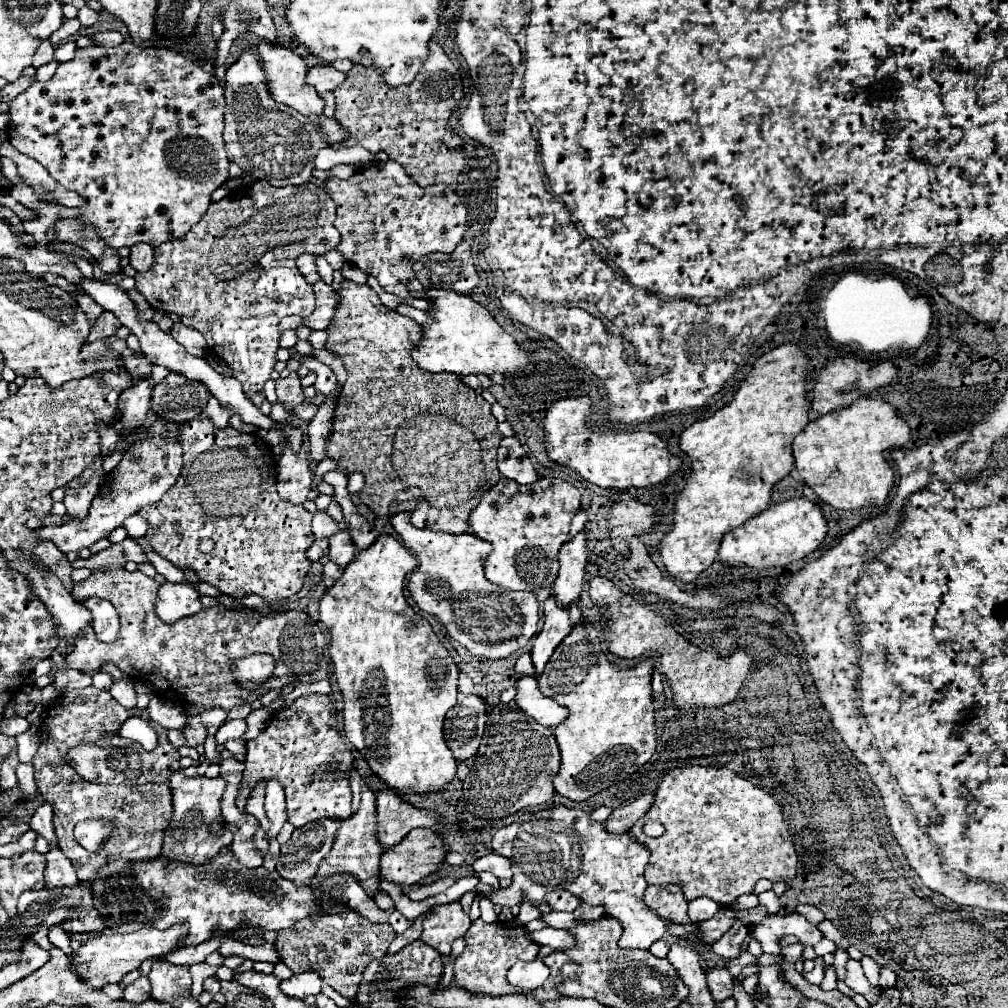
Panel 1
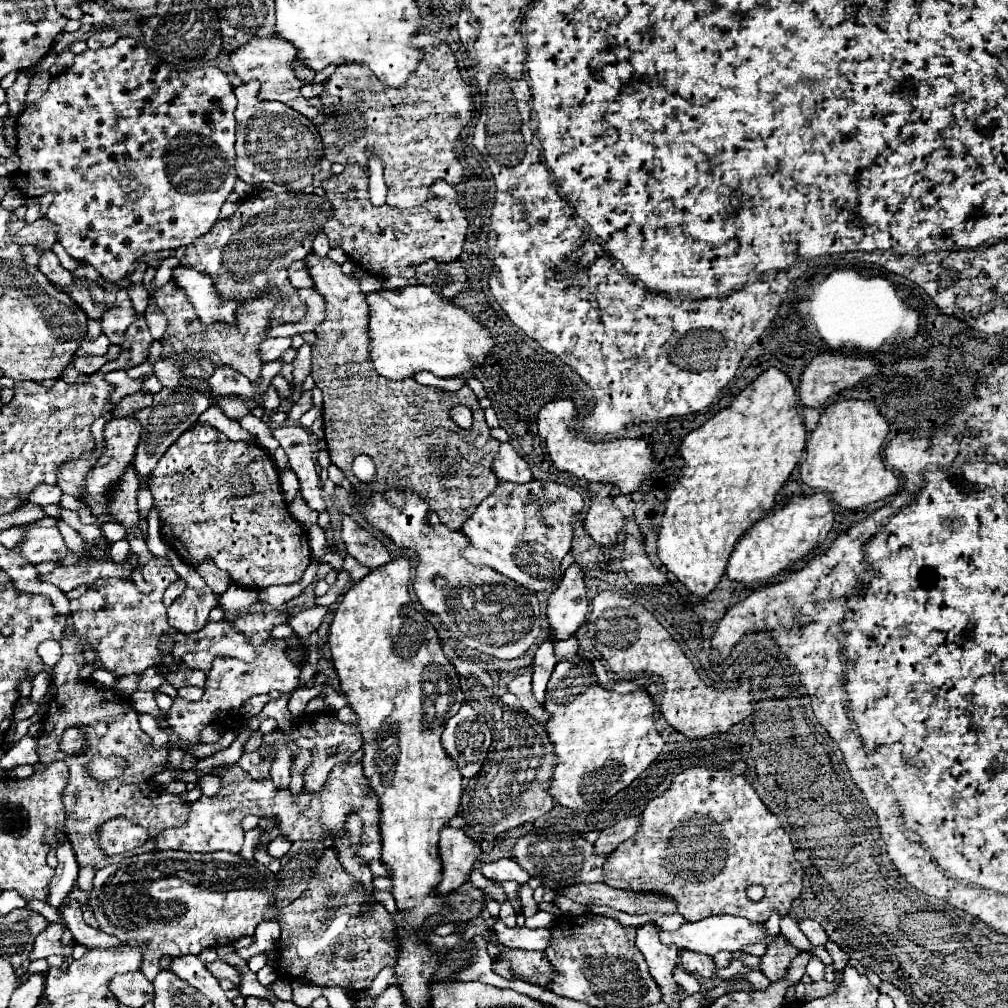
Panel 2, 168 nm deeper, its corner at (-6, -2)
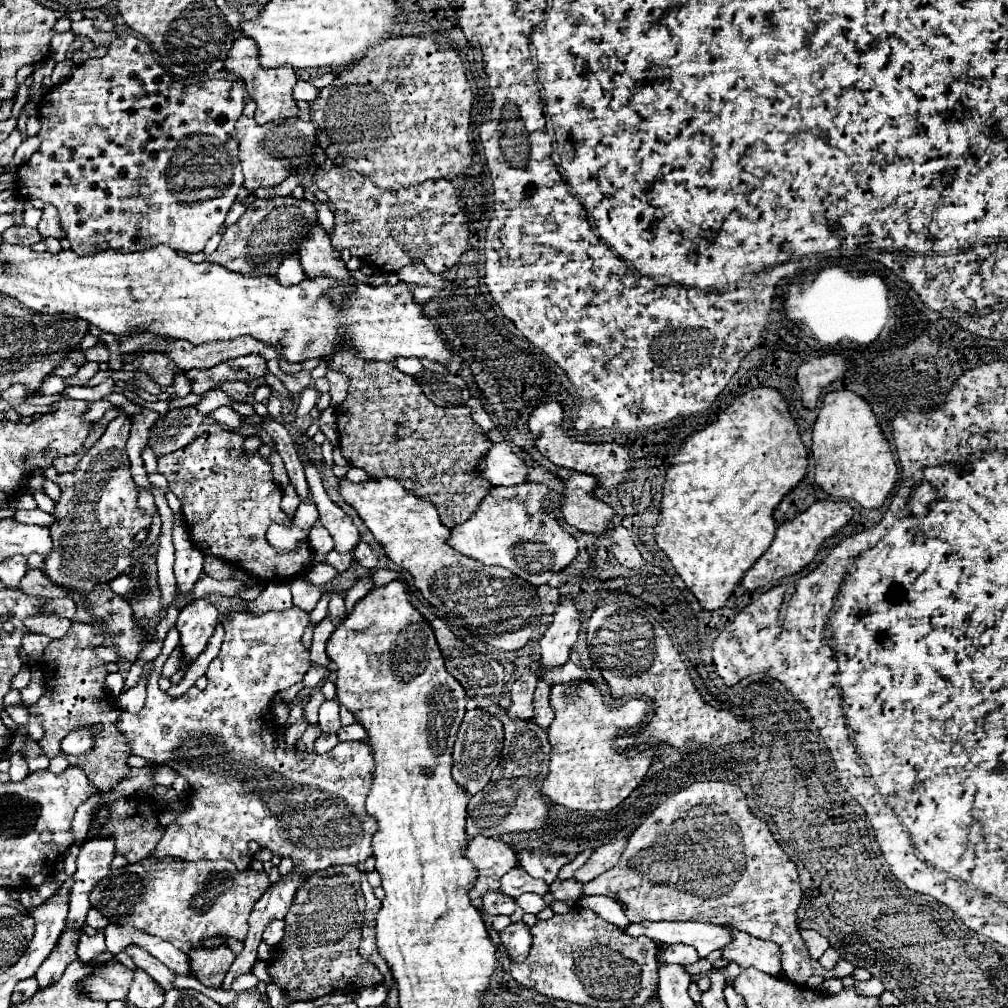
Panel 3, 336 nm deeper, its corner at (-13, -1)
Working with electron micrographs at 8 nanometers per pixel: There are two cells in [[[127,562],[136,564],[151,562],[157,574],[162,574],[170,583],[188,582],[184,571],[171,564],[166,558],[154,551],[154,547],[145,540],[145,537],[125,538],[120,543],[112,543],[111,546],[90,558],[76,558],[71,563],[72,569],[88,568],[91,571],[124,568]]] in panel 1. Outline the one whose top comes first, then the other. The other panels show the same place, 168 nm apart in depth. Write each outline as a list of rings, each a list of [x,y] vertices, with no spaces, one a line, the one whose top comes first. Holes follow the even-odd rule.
[[[131,537],[125,538],[120,543],[112,543],[111,546],[90,558],[76,558],[71,563],[72,569],[88,568],[91,571],[124,568],[127,562],[136,564],[146,563],[148,557]]]
[[[137,537],[133,540],[135,540],[138,545],[141,545],[142,551],[147,555],[148,561],[156,568],[157,574],[162,574],[166,581],[170,583],[188,582],[184,576],[183,569],[174,566],[171,562],[166,560],[166,558],[160,556],[158,552],[155,552],[154,547],[145,540],[145,537]]]

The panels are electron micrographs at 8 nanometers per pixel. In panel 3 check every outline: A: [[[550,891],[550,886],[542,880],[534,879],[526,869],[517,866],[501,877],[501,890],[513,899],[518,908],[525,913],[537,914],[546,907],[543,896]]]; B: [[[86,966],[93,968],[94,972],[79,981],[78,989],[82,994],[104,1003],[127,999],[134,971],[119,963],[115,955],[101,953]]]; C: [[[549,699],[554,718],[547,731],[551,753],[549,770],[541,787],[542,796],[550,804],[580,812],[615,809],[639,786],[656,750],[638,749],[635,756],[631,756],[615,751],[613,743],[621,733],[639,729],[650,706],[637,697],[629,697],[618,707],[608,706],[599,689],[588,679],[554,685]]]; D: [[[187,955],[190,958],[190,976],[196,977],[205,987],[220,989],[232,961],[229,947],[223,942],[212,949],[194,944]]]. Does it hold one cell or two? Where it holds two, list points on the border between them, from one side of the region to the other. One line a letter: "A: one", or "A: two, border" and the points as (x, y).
A: two, border (542, 897), (534, 892), (523, 892), (513, 899)
B: one
C: one
D: one

